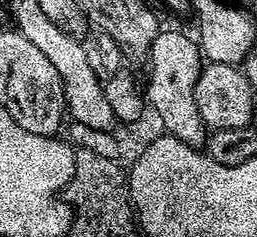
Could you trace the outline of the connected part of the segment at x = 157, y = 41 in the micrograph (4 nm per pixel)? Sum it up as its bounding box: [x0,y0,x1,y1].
[146,30,210,149]

